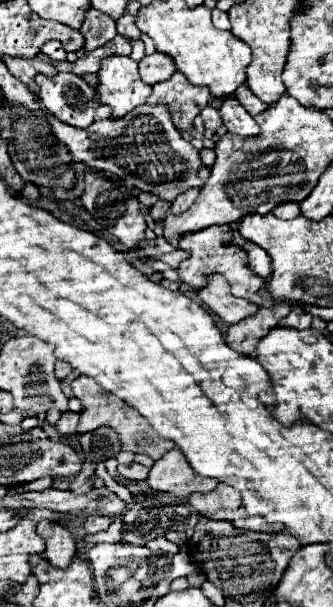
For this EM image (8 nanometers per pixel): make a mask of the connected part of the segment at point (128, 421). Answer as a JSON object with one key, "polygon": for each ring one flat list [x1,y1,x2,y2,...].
{"polygon":[[77,377,73,383,71,383,71,389,73,389,73,393,75,393,75,397,81,401,81,405,83,405,83,411,81,411,81,421,79,421,79,427,77,427,77,433,85,433,85,431,93,431,95,427,101,427,101,425,109,425,109,427,113,427,117,433,119,433,119,437,121,437,121,447,125,449,125,451,133,451,133,453,145,453,145,455,149,455,151,459,161,459,161,455,165,453,165,451,171,451,173,447,175,447,175,443,173,441,167,441,167,439,163,439,163,437,159,437,153,429,151,429,151,425,149,425,149,421,143,417,143,415,139,415,135,409,131,409,127,403,123,403,121,399,117,399,117,397,113,397,113,395,109,395,109,393,105,393,101,387,97,387,97,383,93,381,93,379,87,379,87,377]]}

